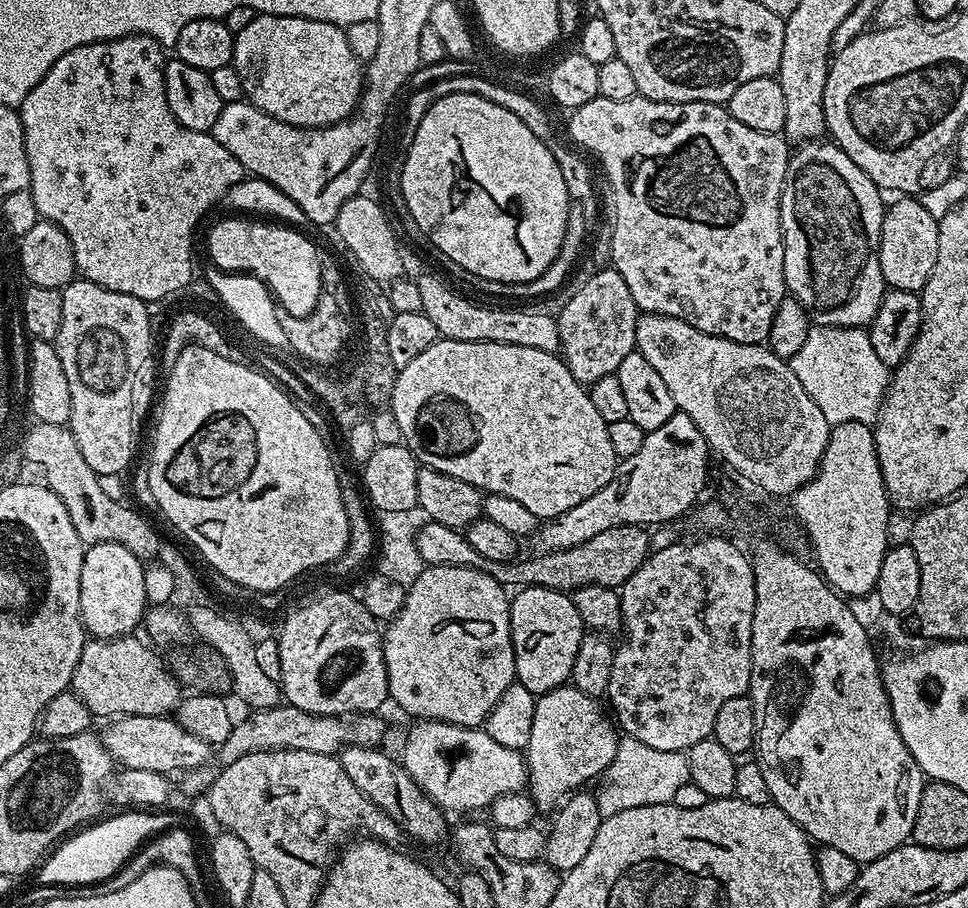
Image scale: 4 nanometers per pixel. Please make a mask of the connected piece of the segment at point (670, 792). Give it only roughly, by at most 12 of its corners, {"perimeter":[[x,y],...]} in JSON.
{"perimeter":[[619,741],[595,793],[601,817],[671,804],[683,752]]}

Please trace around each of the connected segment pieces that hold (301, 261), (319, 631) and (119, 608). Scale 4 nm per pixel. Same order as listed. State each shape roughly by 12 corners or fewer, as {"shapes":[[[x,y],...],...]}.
{"shapes":[[[220,220],[208,256],[251,274],[287,315],[322,295],[318,249],[295,227]],[[328,592],[278,633],[282,696],[319,716],[389,699],[382,632]],[[118,542],[85,547],[80,621],[113,640],[149,603],[140,559]]]}

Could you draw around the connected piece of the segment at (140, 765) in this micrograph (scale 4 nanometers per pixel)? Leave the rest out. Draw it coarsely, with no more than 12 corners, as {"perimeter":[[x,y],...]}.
{"perimeter":[[118,716],[102,732],[120,768],[183,774],[213,745],[168,716]]}

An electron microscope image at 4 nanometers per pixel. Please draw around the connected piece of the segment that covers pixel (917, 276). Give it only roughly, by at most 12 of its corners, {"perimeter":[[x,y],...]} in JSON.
{"perimeter":[[904,194],[882,218],[888,288],[921,293],[938,262],[938,217]]}

